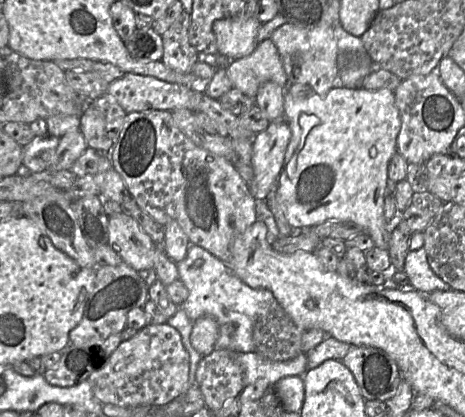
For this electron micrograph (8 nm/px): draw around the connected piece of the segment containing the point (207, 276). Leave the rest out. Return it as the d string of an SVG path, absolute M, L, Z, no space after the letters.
M191 244L185 258L177 263L178 279L188 290L188 297L179 306L183 308L191 321L202 316L212 316L219 325L219 336L215 343L215 349L228 349L236 353L248 353L255 351L253 341L253 328L256 321L264 316L271 305L277 301L271 291L267 289L253 289L238 278L229 267L219 258L204 248Z

